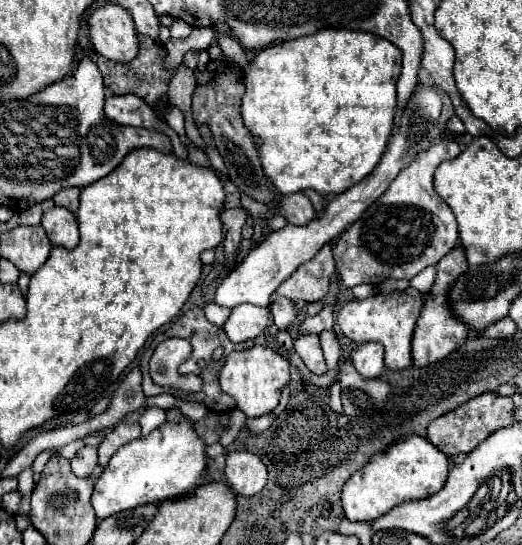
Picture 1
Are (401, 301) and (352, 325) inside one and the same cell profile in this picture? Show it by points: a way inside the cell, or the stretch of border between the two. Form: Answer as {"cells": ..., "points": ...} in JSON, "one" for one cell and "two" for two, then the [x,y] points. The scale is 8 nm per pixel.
{"cells":"one","points":[[384,311],[366,319],[352,323]]}

